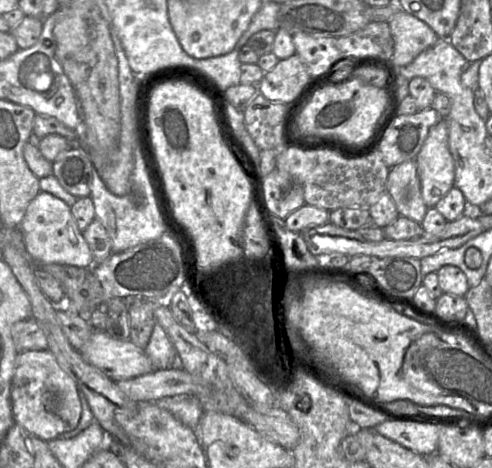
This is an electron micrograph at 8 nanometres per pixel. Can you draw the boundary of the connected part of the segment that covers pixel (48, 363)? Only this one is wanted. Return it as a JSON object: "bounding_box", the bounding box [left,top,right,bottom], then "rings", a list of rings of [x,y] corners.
{"bounding_box":[10,349,82,441],"rings":[[[48,349],[19,353],[11,382],[10,400],[14,422],[45,441],[59,438],[63,433],[75,429],[82,413],[75,382]]]}

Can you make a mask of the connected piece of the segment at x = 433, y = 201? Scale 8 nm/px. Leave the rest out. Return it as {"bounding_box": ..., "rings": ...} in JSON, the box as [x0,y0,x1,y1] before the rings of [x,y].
{"bounding_box":[415,118,455,208],"rings":[[[445,118],[430,128],[415,158],[420,178],[422,198],[427,208],[434,207],[454,187],[455,165],[448,147],[448,125]]]}

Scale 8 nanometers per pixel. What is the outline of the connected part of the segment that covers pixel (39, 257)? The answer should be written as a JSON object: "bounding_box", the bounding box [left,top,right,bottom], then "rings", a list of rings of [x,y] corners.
{"bounding_box":[19,191,94,268],"rings":[[[39,191],[30,202],[19,225],[28,257],[35,264],[64,264],[91,268],[94,258],[83,232],[78,228],[71,208],[51,193]]]}

